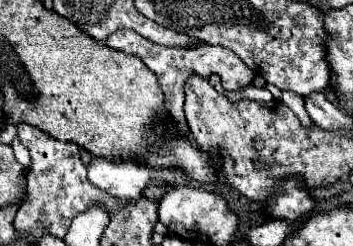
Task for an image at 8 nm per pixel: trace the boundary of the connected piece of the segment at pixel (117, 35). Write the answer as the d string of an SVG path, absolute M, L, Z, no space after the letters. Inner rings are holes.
M127 28L115 30L101 44L127 52L127 54L135 54L137 58L143 60L143 64L151 72L155 72L155 76L159 80L159 88L165 96L165 110L167 110L165 126L177 136L183 136L187 130L187 120L183 114L183 86L191 74L199 74L203 78L207 78L211 74L219 74L223 80L223 86L227 90L235 90L235 88L239 90L241 86L249 86L249 82L255 74L255 72L251 72L251 68L247 68L243 62L239 62L231 50L221 48L221 46L211 46L211 44L201 44L197 48L169 48L169 46L159 46L155 42L149 42L147 38L141 38L135 30L127 30ZM237 80L241 80L243 84L237 84Z

